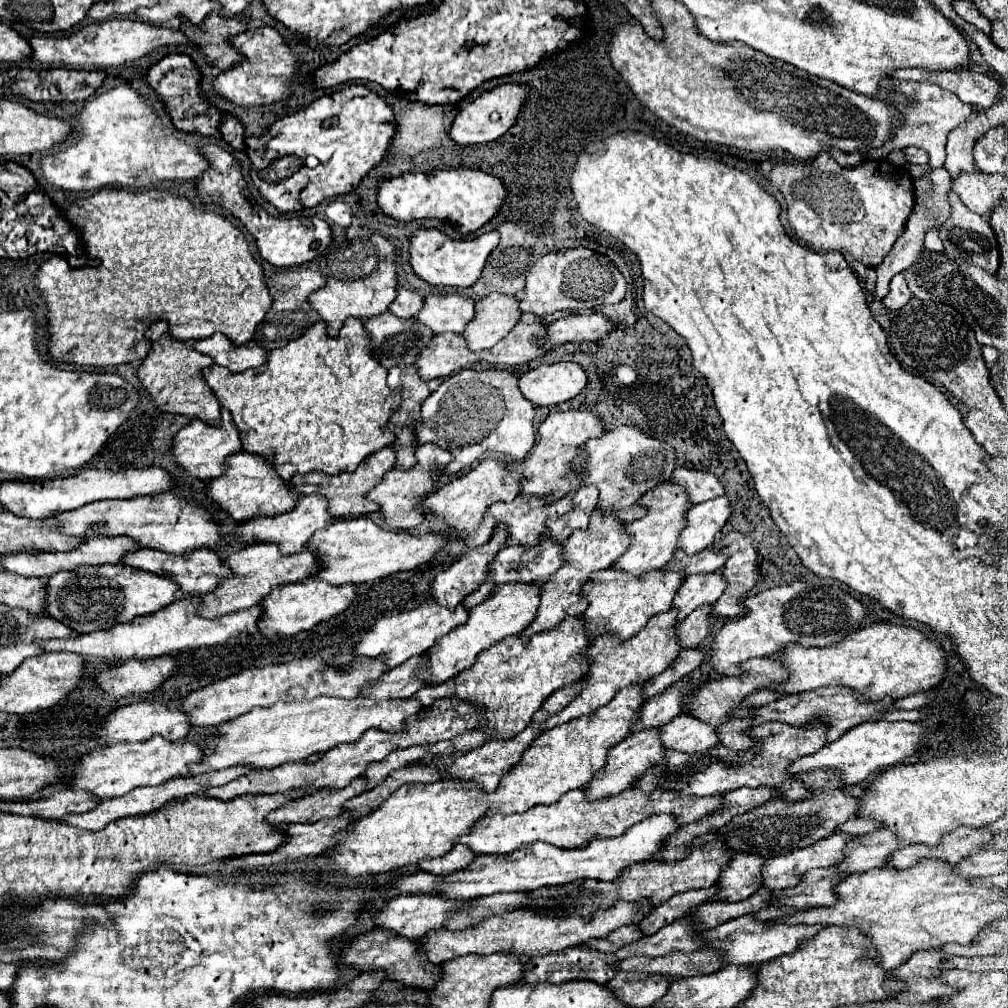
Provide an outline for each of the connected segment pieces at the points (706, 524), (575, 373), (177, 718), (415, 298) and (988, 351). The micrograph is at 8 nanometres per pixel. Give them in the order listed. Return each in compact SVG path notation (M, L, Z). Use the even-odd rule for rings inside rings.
M719 496L691 506L687 512L687 526L679 536L679 548L687 554L695 554L711 546L721 528L727 524L731 512L729 496Z
M575 362L543 364L519 378L519 388L537 406L555 406L575 398L587 386L587 374Z
M135 702L123 708L117 708L105 722L105 726L101 728L99 736L103 740L107 740L109 744L117 744L117 742L143 742L147 738L151 738L153 734L161 734L167 740L183 740L187 738L191 730L191 722L189 716L181 710L181 708L171 708L165 706L161 702Z
M399 288L397 298L391 302L389 310L399 318L413 318L423 308L423 298L415 290Z
M981 346L981 352L983 352L983 360L985 360L985 364L989 368L1003 356L1003 352L997 350L997 348L993 348L993 346Z

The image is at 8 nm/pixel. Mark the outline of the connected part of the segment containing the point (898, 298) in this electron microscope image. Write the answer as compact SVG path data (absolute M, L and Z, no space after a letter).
M897 274L893 280L891 280L891 286L889 286L889 294L883 298L883 304L885 308L889 310L899 310L901 306L905 306L909 300L911 300L911 290L907 288L907 278L901 274Z

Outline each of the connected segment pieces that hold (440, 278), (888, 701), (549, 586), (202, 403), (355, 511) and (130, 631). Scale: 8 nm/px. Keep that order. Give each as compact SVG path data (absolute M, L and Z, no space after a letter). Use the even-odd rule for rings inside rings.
M421 228L411 236L409 262L415 270L415 274L433 286L455 286L455 288L473 286L479 280L479 276L485 268L485 262L491 256L491 252L495 250L495 246L499 246L497 230L481 234L471 240L451 240L447 234L443 234L437 228L427 228L427 230Z
M827 686L827 688L817 688L817 690L811 690L811 692L801 692L801 694L795 694L795 696L787 696L783 700L761 706L761 708L757 708L757 716L759 716L759 722L779 720L779 722L793 724L793 726L801 726L801 724L805 724L809 720L815 720L819 716L825 722L829 722L827 742L833 742L833 740L841 738L847 730L857 726L859 722L869 722L869 720L883 718L887 712L893 710L895 702L897 702L897 698L893 698L893 696L885 696L883 700L867 700L867 696L859 696L859 692L851 692L851 688Z
M595 508L589 518L589 528L575 530L569 536L563 550L565 564L559 568L559 572L555 572L555 576L551 576L551 580L547 580L547 584L543 584L537 618L527 630L521 632L521 636L527 638L537 632L549 630L557 626L565 616L581 616L587 610L587 596L583 596L583 584L587 584L587 576L591 576L591 572L609 568L619 556L623 556L623 552L627 552L629 544L631 534L627 532L627 524L619 524L615 516L603 516L599 508Z
M153 322L147 330L147 340L153 342L153 348L149 356L143 360L143 364L137 370L137 376L141 378L143 386L149 390L155 406L159 410L183 414L187 418L199 418L211 426L219 422L221 416L221 404L217 396L207 388L207 382L203 380L203 368L213 366L213 360L209 356L203 356L197 352L191 342L181 342L169 336L169 324L167 322Z
M385 446L379 452L375 452L373 456L369 456L367 460L363 460L359 464L359 468L353 474L323 474L323 472L311 472L311 474L295 474L291 478L291 486L295 492L299 494L323 494L329 498L329 512L335 518L341 516L363 516L369 512L377 512L379 504L367 500L367 490L371 490L375 484L379 484L379 480L383 480L383 474L389 472L395 466L395 448L393 446Z
M183 594L177 602L167 608L161 608L155 614L139 616L133 622L117 624L109 630L97 630L89 634L81 634L73 640L43 640L39 642L45 652L75 652L81 656L105 656L105 658L157 658L169 656L185 650L225 644L229 638L239 636L255 636L259 634L259 620L261 620L263 606L257 604L247 610L237 610L223 614L219 618L203 618L201 616L201 596Z

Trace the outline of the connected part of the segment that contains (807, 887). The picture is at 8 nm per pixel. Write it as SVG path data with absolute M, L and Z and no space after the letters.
M835 866L811 870L803 876L799 886L775 892L773 904L775 906L787 904L787 906L795 906L799 910L817 908L817 906L831 906L837 902L835 888L845 878L847 876L841 874L839 868L835 868Z

